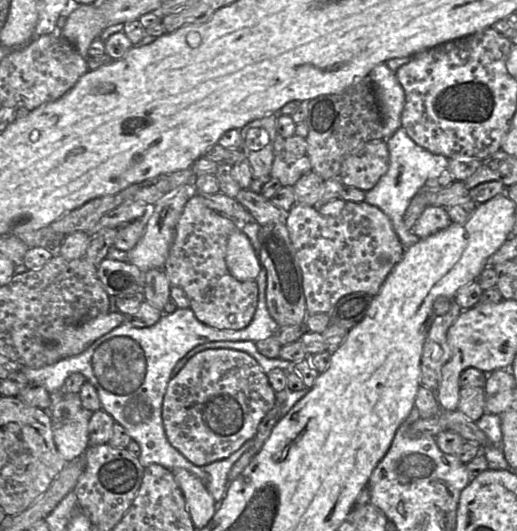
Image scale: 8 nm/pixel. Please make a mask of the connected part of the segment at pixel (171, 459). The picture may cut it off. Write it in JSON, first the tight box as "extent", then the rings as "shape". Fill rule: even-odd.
{"extent":[21,266,279,505],"shape":[[[262,266],[255,281],[258,286],[258,303],[252,321],[248,326],[240,330],[217,329],[200,322],[191,308],[177,308],[171,314],[163,313],[159,321],[150,327],[136,328],[123,322],[120,326],[114,328],[107,334],[95,340],[81,354],[69,358],[61,359],[57,363],[44,366],[38,369],[33,369],[27,366],[21,366],[22,372],[30,383],[38,383],[43,386],[50,394],[62,390],[65,380],[72,373],[81,373],[86,381],[91,383],[97,390],[98,397],[101,403],[101,409],[112,416],[114,421],[123,426],[132,438],[136,441],[141,449],[139,461],[146,468],[150,464],[159,464],[169,470],[173,468],[184,468],[196,475],[204,484],[206,489],[212,495],[217,505],[223,500],[226,488],[228,486],[228,473],[238,459],[254,445],[254,440],[246,441],[237,451],[229,457],[214,461],[204,466],[196,466],[188,461],[177,449],[175,449],[168,441],[163,421],[162,421],[162,404],[164,394],[173,369],[182,369],[187,362],[187,357],[193,354],[193,348],[215,341],[253,341],[266,339],[273,336],[279,325],[270,315],[266,303],[266,280],[267,274]]]}

